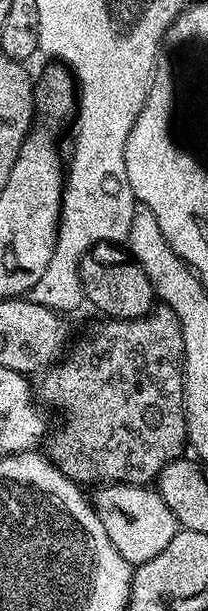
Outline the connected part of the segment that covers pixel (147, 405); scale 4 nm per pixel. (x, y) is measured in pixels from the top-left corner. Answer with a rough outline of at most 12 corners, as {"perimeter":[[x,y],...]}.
{"perimeter":[[105,318],[39,376],[77,485],[186,451],[182,325]]}

